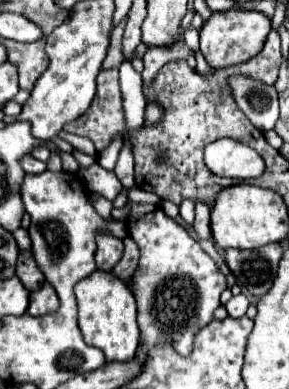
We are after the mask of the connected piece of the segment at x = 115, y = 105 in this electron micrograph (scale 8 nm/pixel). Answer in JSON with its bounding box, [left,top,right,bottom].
[64,68,126,152]

